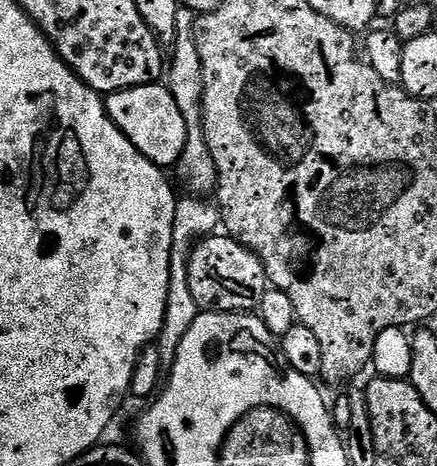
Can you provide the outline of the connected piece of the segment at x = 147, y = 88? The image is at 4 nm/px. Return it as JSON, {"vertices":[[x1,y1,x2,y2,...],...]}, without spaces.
{"vertices":[[163,83,135,86,107,95,108,115,115,126,156,166,177,165,187,142,187,124,170,89]]}

